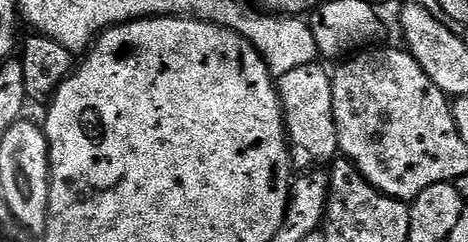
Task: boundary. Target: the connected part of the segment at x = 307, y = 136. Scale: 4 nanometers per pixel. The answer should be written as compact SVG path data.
M309 62L292 68L292 72L276 82L278 95L282 98L282 114L286 117L286 134L292 151L292 162L295 167L302 166L298 168L329 163L339 153L331 75L328 72L326 74L325 68L318 65Z

